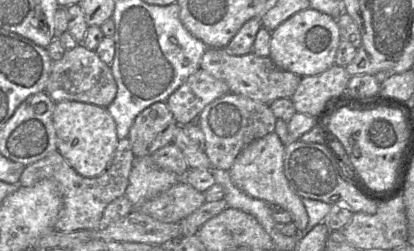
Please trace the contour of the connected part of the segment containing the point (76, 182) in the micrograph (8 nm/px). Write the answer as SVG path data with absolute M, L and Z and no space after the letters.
M129 138L119 140L114 156L101 175L93 178L83 177L58 152L25 166L20 177L21 186L32 186L44 178L55 180L62 191L63 204L55 228L63 232L78 230L97 230L105 208L115 199L125 195L129 184L135 156Z

